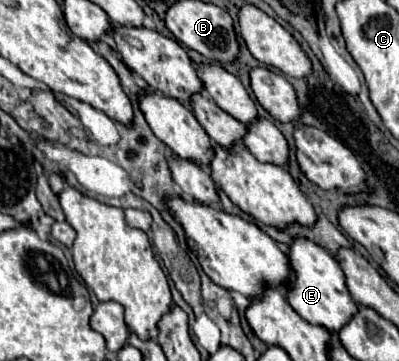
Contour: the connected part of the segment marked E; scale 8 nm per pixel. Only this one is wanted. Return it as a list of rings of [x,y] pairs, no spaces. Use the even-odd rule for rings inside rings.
[[[294,238],[286,256],[290,264],[290,280],[284,284],[282,292],[290,306],[310,324],[318,324],[338,332],[358,308],[356,302],[350,298],[350,292],[344,284],[344,272],[336,258],[322,246],[306,238]]]

